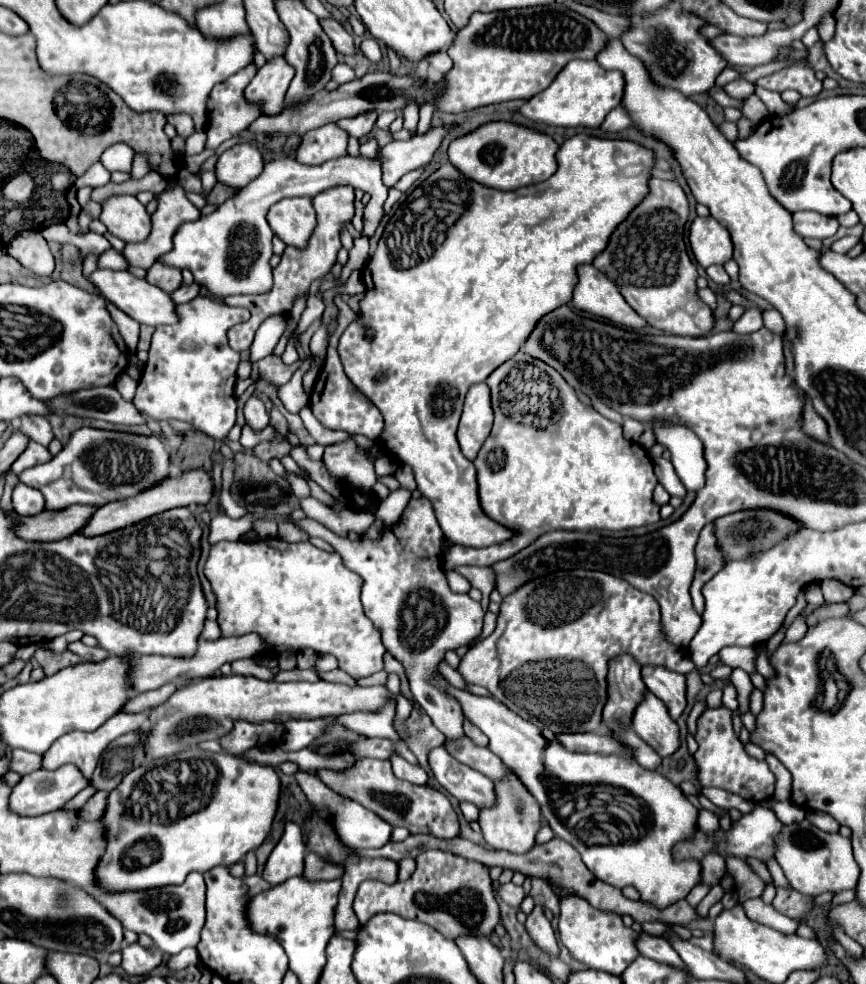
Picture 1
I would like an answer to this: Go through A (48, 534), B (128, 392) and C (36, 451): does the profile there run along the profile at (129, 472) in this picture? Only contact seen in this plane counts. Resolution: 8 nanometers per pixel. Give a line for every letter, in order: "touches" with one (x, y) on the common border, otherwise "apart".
A: touches (71, 506)
B: apart
C: touches (35, 465)

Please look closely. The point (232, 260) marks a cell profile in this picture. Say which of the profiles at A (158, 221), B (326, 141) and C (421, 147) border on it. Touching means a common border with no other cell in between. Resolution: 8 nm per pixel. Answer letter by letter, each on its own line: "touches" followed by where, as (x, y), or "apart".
A: touches (175, 233)
B: touches (318, 164)
C: touches (382, 171)

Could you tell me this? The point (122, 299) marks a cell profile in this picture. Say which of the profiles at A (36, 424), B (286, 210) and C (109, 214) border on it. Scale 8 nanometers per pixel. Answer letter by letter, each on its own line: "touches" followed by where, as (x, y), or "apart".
A: apart
B: apart
C: apart

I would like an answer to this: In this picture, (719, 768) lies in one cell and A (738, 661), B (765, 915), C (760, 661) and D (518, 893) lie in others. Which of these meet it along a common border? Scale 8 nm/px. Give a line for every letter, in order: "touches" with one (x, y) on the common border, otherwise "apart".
A: apart
B: apart
C: apart
D: apart

